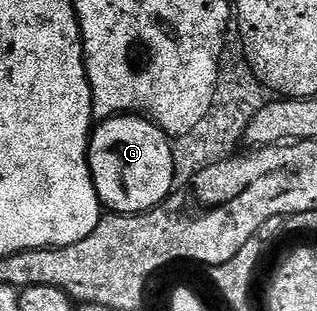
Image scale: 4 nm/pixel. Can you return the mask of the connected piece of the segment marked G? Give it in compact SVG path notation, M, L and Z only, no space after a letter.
M114 114L93 129L88 165L101 205L117 216L150 212L173 193L174 160L171 139L140 114Z

